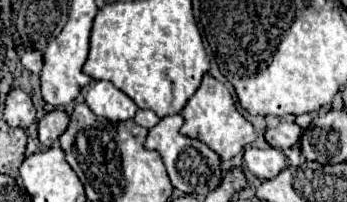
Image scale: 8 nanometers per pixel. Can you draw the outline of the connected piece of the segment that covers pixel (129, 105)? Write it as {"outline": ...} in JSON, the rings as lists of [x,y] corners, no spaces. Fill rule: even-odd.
{"outline":[[[92,81],[86,93],[86,105],[94,115],[108,121],[126,121],[132,119],[138,111],[136,103],[126,93],[116,89],[110,81]]]}

